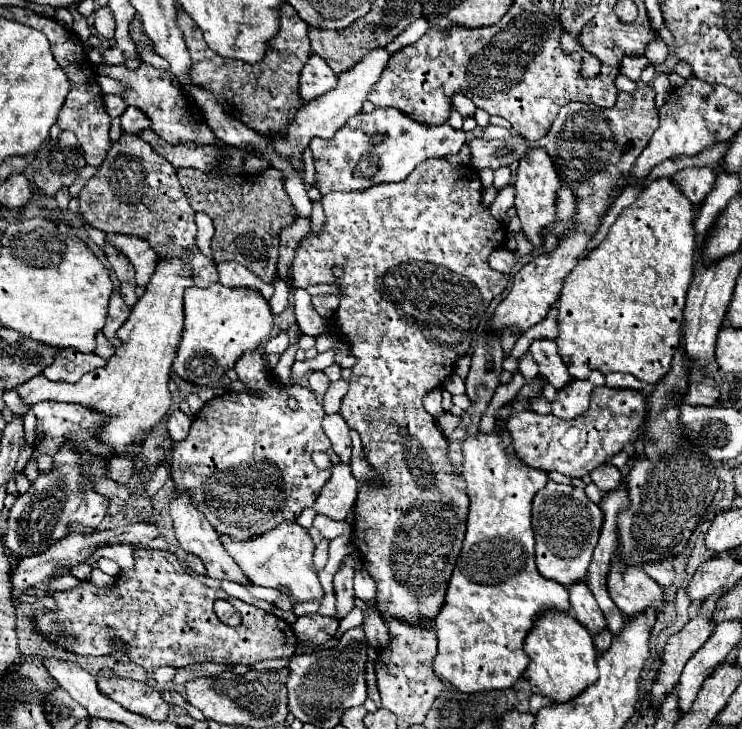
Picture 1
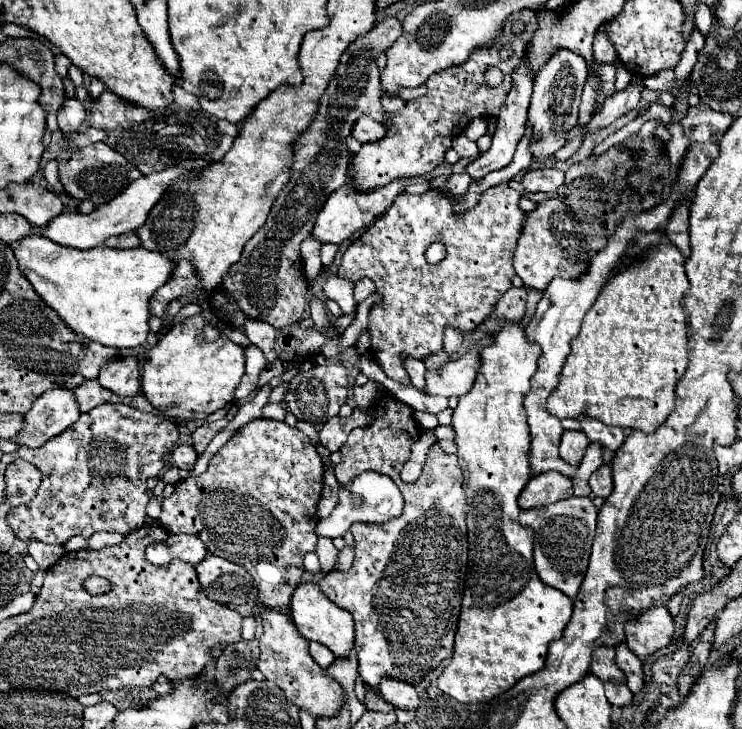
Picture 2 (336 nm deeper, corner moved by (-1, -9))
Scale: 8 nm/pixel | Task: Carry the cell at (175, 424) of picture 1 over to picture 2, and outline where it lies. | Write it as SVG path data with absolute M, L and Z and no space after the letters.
M179 445L171 453L171 463L179 469L191 469L197 461L197 453L191 445Z

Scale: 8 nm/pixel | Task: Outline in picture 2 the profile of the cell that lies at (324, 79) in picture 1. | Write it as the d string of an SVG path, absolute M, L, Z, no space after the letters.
M361 115L361 117L355 121L355 125L353 125L353 129L351 129L351 135L353 135L359 143L369 143L369 141L381 139L381 137L385 135L385 127L383 127L379 121L371 119L369 115Z

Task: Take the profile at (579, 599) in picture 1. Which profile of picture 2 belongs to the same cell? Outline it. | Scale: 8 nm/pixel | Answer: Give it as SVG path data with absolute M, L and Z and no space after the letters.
M603 645L593 651L591 673L597 675L601 681L607 681L607 679L615 679L617 683L623 681L623 671L615 663L615 649L613 647Z

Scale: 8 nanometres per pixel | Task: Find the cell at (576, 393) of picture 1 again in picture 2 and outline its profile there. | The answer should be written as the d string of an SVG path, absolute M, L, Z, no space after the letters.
M563 431L559 455L563 461L567 461L571 465L579 465L587 445L589 445L589 439L583 431Z

